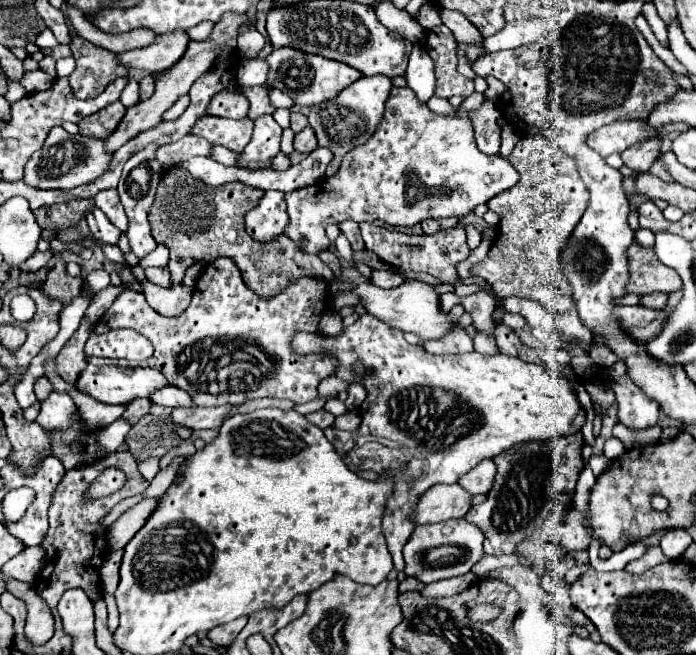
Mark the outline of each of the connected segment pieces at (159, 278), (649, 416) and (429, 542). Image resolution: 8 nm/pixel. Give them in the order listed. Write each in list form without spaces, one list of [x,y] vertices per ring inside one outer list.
[[[148,267],[148,269],[146,269],[146,277],[148,277],[154,285],[158,285],[158,287],[164,287],[164,289],[172,287],[170,271],[168,271],[166,267]]]
[[[628,375],[616,379],[612,389],[616,393],[618,419],[622,425],[626,425],[628,429],[634,429],[634,431],[656,425],[658,413],[660,413],[658,403],[654,399],[646,397],[642,393],[642,389],[638,389],[634,385],[634,381],[628,379]]]
[[[450,519],[446,523],[416,527],[408,543],[404,545],[404,561],[406,561],[404,573],[422,583],[434,583],[440,579],[464,575],[484,555],[482,541],[484,541],[482,531],[472,523],[468,523],[466,519]]]

